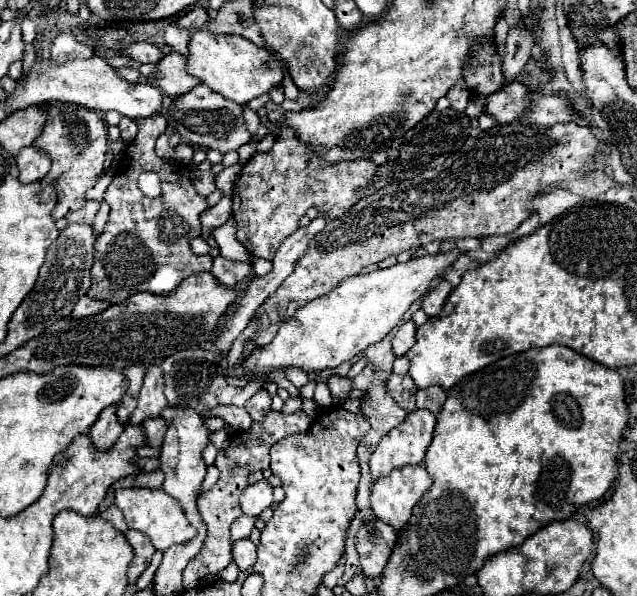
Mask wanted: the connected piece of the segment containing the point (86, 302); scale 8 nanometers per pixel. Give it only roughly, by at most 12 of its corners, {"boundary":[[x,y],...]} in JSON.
{"boundary":[[87,295],[79,297],[67,319],[83,319],[97,315],[109,303],[95,301]]}

